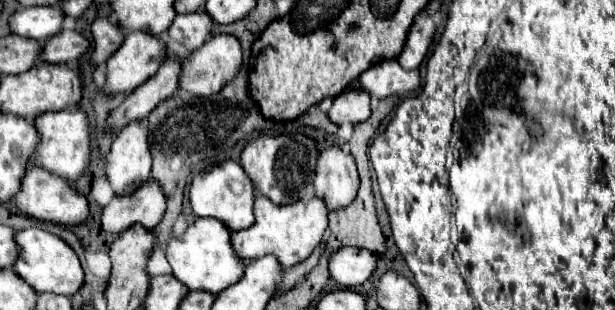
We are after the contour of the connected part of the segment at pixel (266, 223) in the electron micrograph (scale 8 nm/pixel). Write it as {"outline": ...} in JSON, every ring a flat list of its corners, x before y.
{"outline":[[256,196,254,204,256,222,240,232,232,232,232,242,236,244,236,250,244,258,260,258,266,254,276,254,280,264,284,268,290,268,296,262,306,260,312,250,322,242,322,236,328,228,328,208,324,200,318,196,312,196,310,200,298,200,296,204,272,204,266,196]]}

